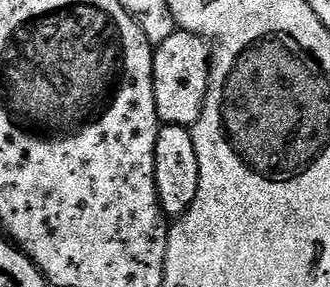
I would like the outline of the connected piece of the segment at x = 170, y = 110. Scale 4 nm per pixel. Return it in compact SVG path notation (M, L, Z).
M183 29L167 36L163 44L153 52L153 91L157 105L157 117L166 126L192 128L203 112L209 83L209 59L211 46L206 39Z

